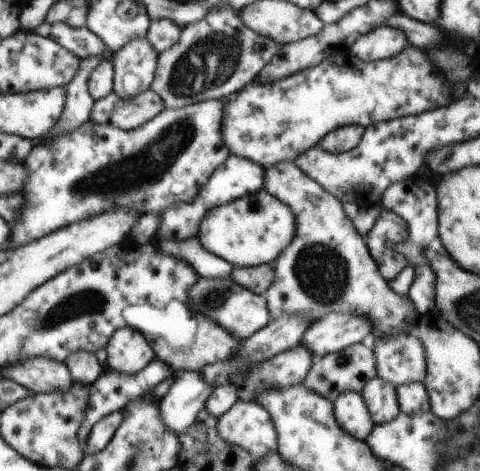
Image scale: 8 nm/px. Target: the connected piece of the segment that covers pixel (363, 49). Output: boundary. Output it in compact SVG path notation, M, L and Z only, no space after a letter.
M379 26L364 36L361 36L347 49L357 55L361 61L379 61L387 57L395 57L407 47L407 37L403 31L393 29L393 26Z

